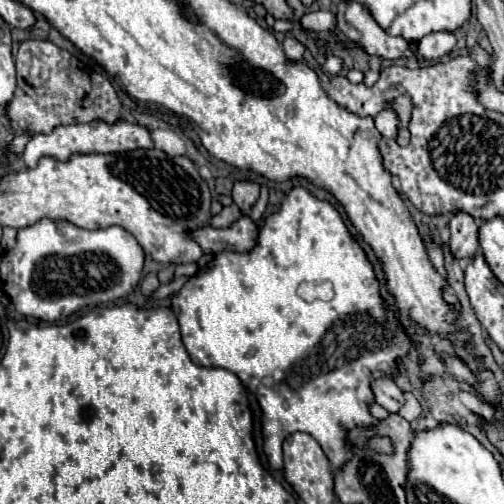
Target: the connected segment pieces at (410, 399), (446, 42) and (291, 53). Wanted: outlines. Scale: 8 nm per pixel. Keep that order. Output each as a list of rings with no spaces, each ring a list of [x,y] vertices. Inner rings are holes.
[[[405,394],[405,406],[401,408],[399,414],[401,414],[405,420],[413,422],[415,418],[419,418],[419,416],[423,414],[423,406],[419,404],[419,400],[417,400],[413,394]]]
[[[433,32],[427,34],[425,38],[421,38],[417,42],[417,50],[415,50],[415,58],[419,62],[433,62],[443,58],[445,54],[449,54],[455,46],[455,36],[449,32]]]
[[[287,36],[285,42],[283,42],[283,50],[285,50],[285,56],[289,60],[301,60],[303,58],[303,52],[305,52],[305,46],[297,38]]]

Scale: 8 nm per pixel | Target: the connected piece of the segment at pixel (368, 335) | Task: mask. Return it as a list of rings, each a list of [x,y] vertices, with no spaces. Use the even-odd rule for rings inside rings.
[[[295,186],[291,188],[291,192],[285,196],[281,208],[277,212],[273,212],[271,216],[267,216],[263,220],[263,224],[259,226],[259,232],[257,232],[257,242],[255,246],[241,254],[241,252],[217,252],[213,256],[213,260],[209,262],[209,266],[199,272],[199,276],[191,276],[185,286],[171,298],[171,306],[175,310],[175,314],[179,316],[179,326],[183,330],[183,344],[191,356],[191,360],[199,366],[205,366],[205,368],[225,368],[229,372],[233,372],[251,392],[257,394],[259,398],[259,404],[261,404],[261,410],[263,410],[263,442],[265,442],[265,454],[269,458],[269,466],[273,470],[281,470],[283,468],[283,450],[281,450],[281,444],[287,436],[291,436],[293,432],[307,432],[311,434],[323,448],[323,452],[329,456],[331,460],[331,466],[335,470],[341,470],[351,458],[353,458],[353,452],[355,452],[355,444],[349,440],[349,432],[353,432],[355,428],[375,428],[379,426],[379,420],[371,416],[369,412],[369,406],[375,402],[375,394],[373,394],[373,382],[375,380],[381,380],[381,378],[397,378],[399,376],[399,370],[395,366],[395,360],[399,360],[401,356],[409,354],[411,348],[417,346],[415,340],[409,338],[407,334],[407,328],[405,324],[401,322],[399,314],[393,312],[391,308],[385,306],[383,302],[383,296],[381,296],[381,284],[375,276],[375,270],[371,266],[371,262],[367,260],[367,254],[365,250],[359,246],[359,242],[355,240],[355,236],[347,230],[343,218],[341,218],[341,212],[335,208],[335,204],[331,204],[329,200],[319,200],[315,198],[307,188],[303,186]],[[329,280],[333,284],[333,290],[335,290],[335,296],[331,302],[303,302],[299,296],[297,296],[297,286],[303,284],[303,282],[325,282]],[[269,376],[273,378],[273,386],[267,388],[261,384],[261,380]]]

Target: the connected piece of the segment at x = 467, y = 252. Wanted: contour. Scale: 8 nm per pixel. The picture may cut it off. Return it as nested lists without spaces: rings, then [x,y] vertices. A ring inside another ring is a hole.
[[[457,212],[451,222],[451,252],[455,258],[473,258],[479,250],[479,224],[467,212]]]

